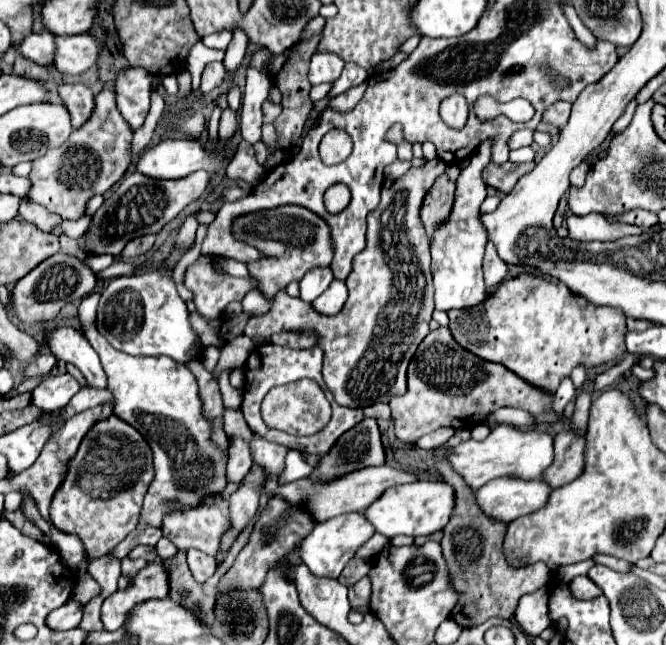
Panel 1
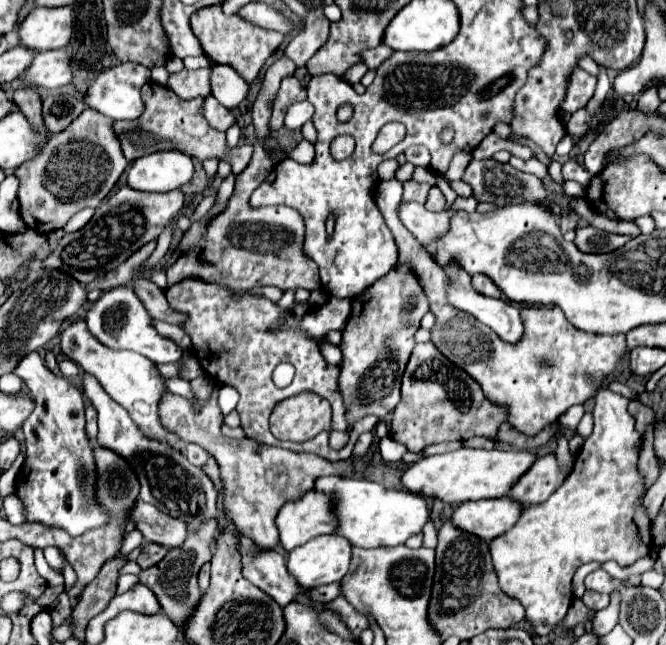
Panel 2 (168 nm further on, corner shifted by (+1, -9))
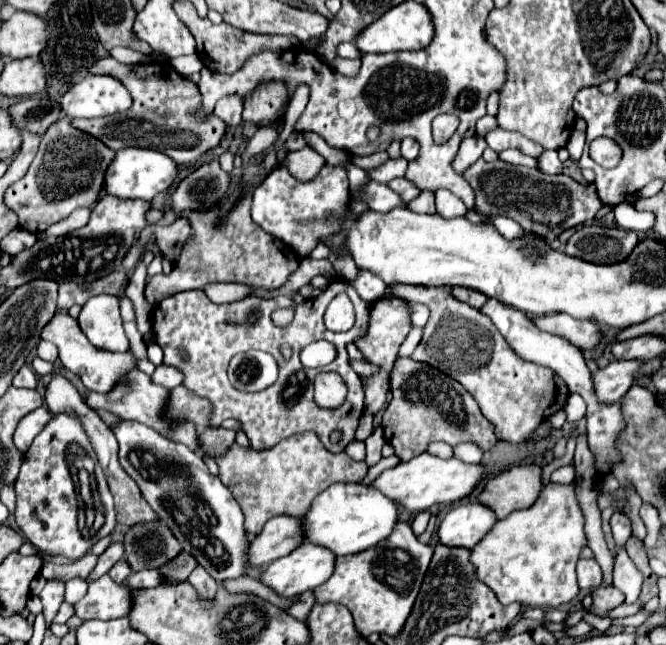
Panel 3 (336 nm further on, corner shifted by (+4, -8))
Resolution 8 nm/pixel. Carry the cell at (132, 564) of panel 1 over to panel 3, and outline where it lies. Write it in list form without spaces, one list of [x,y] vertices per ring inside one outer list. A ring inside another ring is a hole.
[[[118,561],[118,563],[108,571],[108,575],[112,577],[112,581],[124,583],[124,579],[126,579],[128,575],[132,575],[132,569],[130,569],[130,565],[128,565],[126,561]]]

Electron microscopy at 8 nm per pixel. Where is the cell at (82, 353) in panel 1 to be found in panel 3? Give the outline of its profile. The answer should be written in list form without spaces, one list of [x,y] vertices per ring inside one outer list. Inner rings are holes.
[[[138,421],[118,423],[114,427],[114,435],[120,443],[120,465],[138,483],[144,499],[156,511],[156,515],[162,521],[166,521],[166,525],[172,529],[172,533],[180,541],[182,549],[186,553],[190,553],[198,561],[198,565],[202,565],[218,583],[222,583],[226,579],[234,579],[234,577],[244,577],[244,575],[258,581],[262,567],[250,569],[246,563],[248,537],[244,531],[242,509],[236,503],[236,499],[232,497],[232,493],[228,491],[228,487],[224,487],[224,483],[218,477],[210,475],[202,457],[196,455],[194,451],[190,451],[186,445],[172,441],[166,435],[160,435],[158,431],[152,431],[152,427],[146,427],[144,423],[138,423]]]

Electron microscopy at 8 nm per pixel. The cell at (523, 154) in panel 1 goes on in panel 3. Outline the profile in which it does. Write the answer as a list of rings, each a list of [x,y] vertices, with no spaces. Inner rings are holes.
[[[506,149],[506,151],[502,151],[498,157],[500,157],[502,161],[506,161],[506,163],[512,163],[512,165],[536,167],[536,161],[534,161],[534,157],[528,157],[528,155],[524,155],[522,151],[518,151],[518,149]]]

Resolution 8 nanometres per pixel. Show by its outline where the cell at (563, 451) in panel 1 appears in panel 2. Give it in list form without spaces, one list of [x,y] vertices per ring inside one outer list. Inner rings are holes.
[[[547,454],[547,456],[541,456],[531,466],[531,470],[525,472],[515,482],[509,496],[515,498],[517,502],[521,502],[523,506],[545,502],[559,488],[559,484],[563,484],[565,478],[567,478],[567,474],[557,464],[555,454]]]

